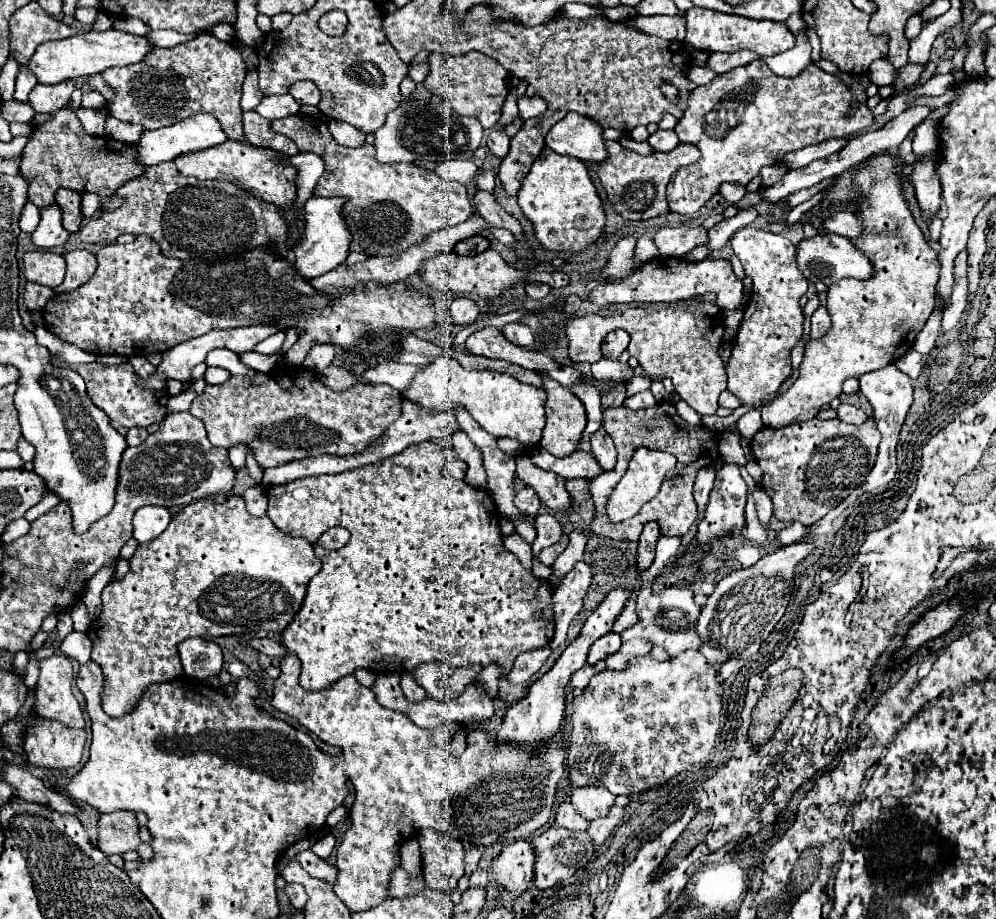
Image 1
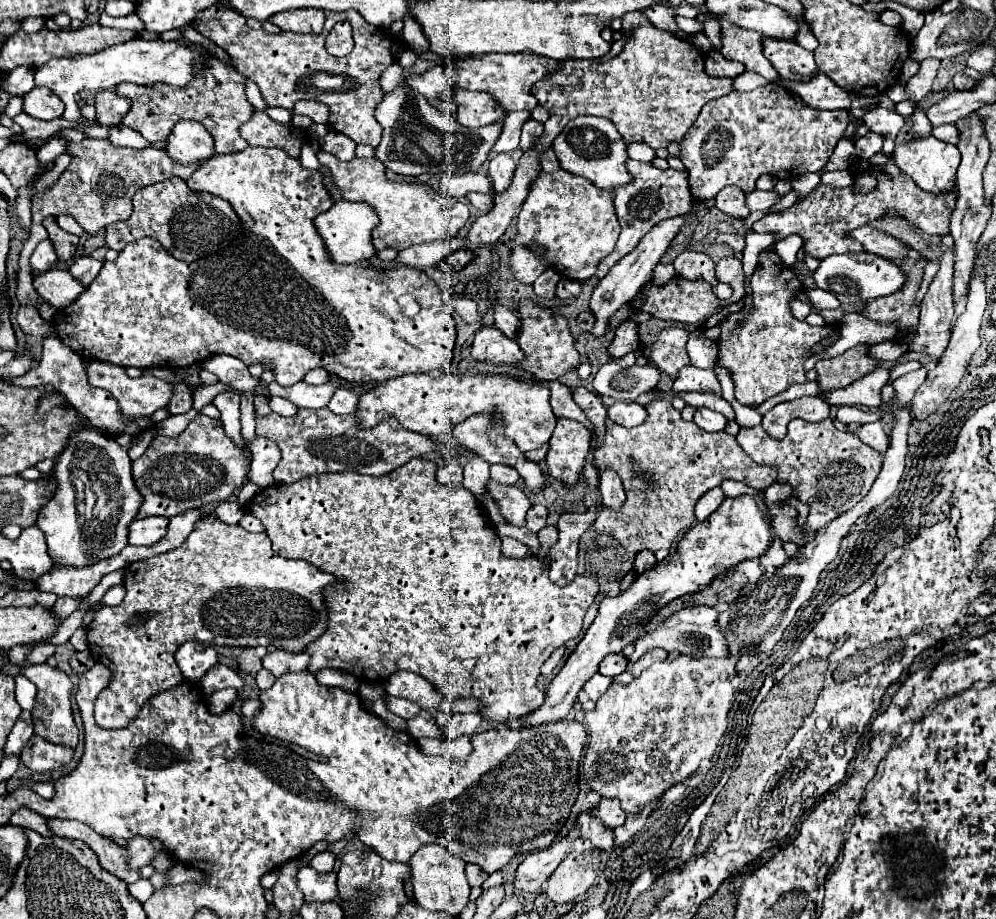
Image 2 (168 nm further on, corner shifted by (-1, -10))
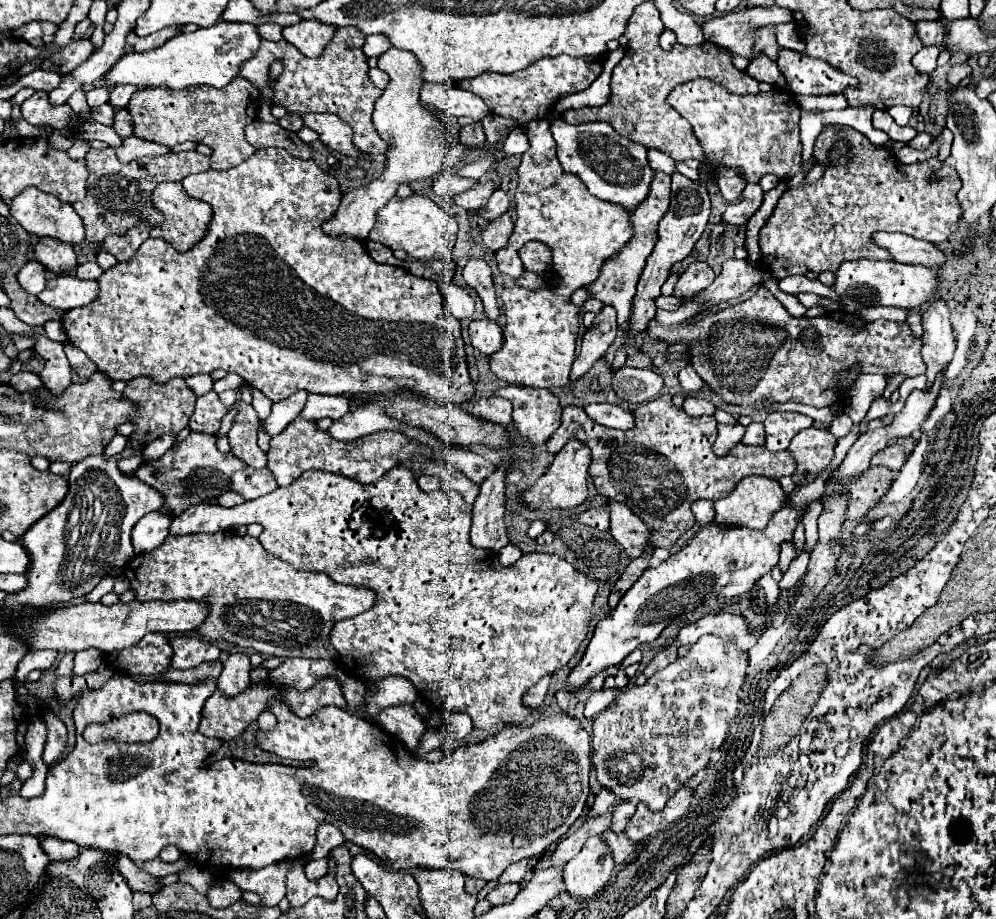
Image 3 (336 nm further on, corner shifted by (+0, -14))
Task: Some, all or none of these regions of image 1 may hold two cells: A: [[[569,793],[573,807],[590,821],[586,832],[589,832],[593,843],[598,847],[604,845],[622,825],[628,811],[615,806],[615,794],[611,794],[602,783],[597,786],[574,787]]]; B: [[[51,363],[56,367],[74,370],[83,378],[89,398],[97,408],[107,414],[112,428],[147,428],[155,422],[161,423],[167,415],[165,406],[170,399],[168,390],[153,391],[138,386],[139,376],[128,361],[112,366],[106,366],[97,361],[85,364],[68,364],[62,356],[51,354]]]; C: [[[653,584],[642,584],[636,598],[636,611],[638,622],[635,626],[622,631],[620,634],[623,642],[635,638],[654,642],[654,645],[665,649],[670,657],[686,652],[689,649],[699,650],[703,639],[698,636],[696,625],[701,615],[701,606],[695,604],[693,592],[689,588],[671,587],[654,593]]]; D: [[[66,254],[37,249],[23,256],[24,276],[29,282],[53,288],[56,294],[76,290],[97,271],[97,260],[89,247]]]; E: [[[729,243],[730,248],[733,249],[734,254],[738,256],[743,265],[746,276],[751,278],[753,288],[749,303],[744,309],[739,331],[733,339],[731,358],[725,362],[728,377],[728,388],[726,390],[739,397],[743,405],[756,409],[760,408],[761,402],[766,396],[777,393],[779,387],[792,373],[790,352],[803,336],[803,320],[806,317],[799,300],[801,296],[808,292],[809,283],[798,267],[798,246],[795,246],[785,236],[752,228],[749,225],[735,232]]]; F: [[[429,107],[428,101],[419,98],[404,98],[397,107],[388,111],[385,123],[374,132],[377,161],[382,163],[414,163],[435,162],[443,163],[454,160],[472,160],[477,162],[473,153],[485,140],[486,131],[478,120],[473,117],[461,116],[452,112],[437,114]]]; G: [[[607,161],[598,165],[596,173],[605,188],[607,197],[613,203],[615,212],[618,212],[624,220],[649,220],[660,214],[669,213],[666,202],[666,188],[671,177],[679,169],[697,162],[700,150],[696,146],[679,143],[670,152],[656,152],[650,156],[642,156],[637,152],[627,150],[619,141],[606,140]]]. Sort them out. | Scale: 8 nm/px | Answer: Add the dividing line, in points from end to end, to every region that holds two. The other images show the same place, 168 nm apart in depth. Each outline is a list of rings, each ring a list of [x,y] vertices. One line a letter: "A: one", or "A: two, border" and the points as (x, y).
A: two, border (614, 805), (604, 816), (590, 821)
B: one
C: one
D: two, border (64, 255), (65, 273), (61, 283), (53, 288)
E: one
F: one
G: one

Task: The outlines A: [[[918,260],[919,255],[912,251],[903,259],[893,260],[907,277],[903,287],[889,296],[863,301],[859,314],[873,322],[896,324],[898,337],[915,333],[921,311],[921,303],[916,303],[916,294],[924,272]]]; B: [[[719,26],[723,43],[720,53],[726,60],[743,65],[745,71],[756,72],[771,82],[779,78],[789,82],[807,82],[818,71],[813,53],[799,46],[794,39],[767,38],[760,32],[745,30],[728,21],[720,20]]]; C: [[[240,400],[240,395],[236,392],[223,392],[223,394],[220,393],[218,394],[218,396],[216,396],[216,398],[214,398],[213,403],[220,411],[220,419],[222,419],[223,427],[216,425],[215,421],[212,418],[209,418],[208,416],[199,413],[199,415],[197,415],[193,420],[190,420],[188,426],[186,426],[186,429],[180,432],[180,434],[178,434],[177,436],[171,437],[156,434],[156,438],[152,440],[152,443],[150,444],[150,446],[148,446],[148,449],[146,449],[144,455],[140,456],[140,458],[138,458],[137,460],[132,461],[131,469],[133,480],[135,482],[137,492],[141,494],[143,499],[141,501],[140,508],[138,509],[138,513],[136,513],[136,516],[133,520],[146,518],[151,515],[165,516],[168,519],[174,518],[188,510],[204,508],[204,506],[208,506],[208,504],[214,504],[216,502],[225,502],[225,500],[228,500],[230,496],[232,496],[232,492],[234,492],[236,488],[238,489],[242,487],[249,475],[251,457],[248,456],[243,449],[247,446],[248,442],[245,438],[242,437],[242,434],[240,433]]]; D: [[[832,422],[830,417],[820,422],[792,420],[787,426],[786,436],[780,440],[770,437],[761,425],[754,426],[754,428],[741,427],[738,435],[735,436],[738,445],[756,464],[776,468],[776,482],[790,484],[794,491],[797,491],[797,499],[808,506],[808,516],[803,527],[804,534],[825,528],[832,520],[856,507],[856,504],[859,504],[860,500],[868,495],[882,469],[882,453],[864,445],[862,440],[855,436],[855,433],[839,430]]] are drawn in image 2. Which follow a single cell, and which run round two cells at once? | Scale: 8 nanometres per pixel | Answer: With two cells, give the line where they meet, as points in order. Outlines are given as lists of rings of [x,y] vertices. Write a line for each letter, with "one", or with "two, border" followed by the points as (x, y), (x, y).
A: one
B: two, border (765, 37), (762, 40), (763, 55), (780, 77)
C: two, border (223, 427), (223, 431), (233, 443), (242, 449)
D: one

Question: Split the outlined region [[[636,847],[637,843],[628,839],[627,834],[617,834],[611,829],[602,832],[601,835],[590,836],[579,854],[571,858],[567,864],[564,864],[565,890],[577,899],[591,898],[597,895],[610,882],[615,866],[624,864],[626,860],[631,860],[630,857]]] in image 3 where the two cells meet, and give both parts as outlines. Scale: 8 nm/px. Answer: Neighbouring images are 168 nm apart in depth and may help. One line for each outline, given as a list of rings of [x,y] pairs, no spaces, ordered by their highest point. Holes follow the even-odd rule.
[[[609,829],[606,832],[602,832],[601,836],[606,840],[608,848],[611,849],[616,865],[622,865],[626,860],[631,860],[630,857],[633,851],[636,850],[637,843],[628,839],[627,834],[617,834]]]
[[[590,836],[579,854],[564,864],[565,890],[577,899],[591,898],[607,886],[615,866],[606,840]]]

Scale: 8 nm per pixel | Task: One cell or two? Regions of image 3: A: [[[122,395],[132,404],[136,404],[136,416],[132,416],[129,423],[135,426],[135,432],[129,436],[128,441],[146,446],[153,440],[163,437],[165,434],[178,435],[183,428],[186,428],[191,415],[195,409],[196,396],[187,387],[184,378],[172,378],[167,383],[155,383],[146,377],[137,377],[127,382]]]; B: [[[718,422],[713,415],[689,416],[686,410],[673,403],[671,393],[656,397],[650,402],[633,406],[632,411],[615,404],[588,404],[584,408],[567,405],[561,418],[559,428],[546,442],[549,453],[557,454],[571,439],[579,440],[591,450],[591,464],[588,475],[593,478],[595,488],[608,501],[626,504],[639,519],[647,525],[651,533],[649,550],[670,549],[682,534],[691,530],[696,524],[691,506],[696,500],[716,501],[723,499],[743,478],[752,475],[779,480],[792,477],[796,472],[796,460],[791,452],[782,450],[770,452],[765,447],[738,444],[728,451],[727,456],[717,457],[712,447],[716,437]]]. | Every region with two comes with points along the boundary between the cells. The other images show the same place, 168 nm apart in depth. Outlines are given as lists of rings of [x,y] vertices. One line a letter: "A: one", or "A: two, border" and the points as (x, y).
A: one
B: two, border (584, 408), (584, 412), (595, 421), (621, 430), (633, 425), (632, 411)

